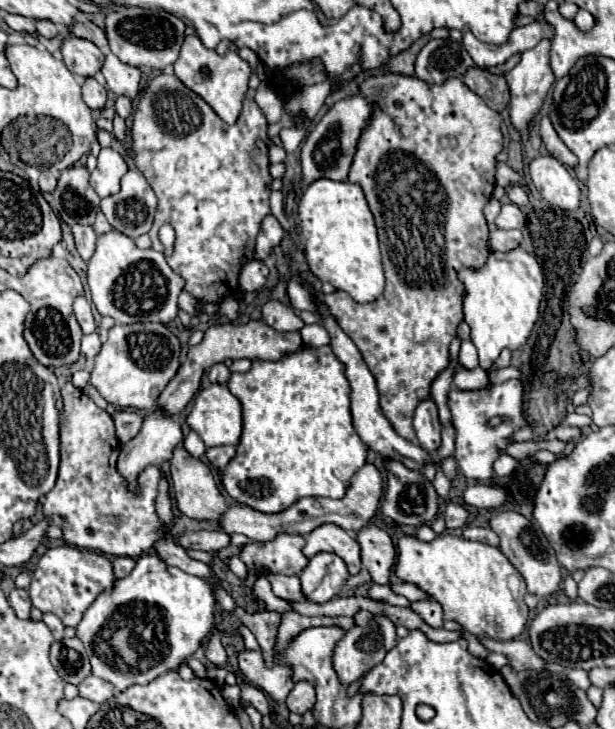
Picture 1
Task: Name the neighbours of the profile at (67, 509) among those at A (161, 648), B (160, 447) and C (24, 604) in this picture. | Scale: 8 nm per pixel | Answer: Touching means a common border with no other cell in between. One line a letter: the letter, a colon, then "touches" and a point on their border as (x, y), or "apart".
A: touches (143, 553)
B: touches (137, 478)
C: apart

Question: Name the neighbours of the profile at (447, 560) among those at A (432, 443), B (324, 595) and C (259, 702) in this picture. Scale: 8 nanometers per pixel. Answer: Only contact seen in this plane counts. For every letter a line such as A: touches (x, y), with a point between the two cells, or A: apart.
A: apart
B: apart
C: apart

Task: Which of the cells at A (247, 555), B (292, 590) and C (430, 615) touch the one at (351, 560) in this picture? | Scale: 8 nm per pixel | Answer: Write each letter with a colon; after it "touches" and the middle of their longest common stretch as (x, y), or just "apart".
A: touches (302, 547)
B: apart
C: apart

